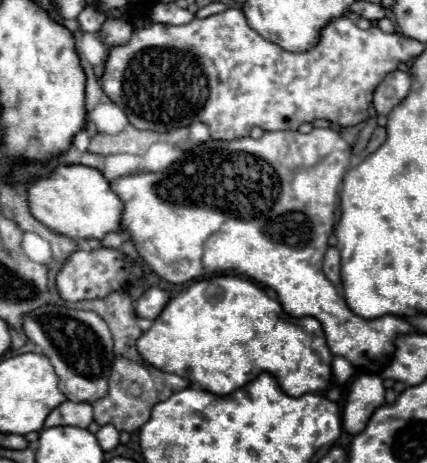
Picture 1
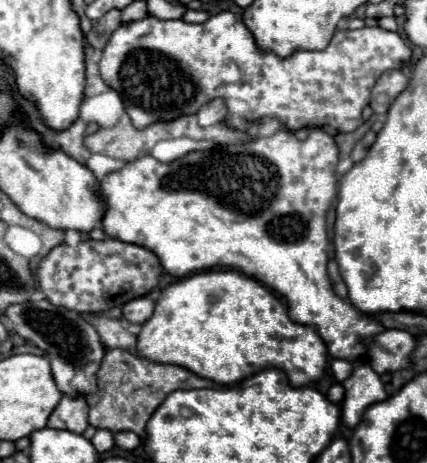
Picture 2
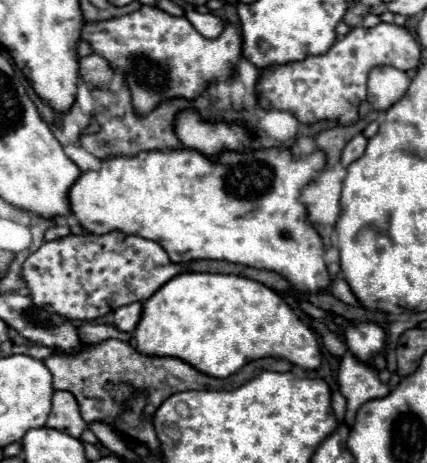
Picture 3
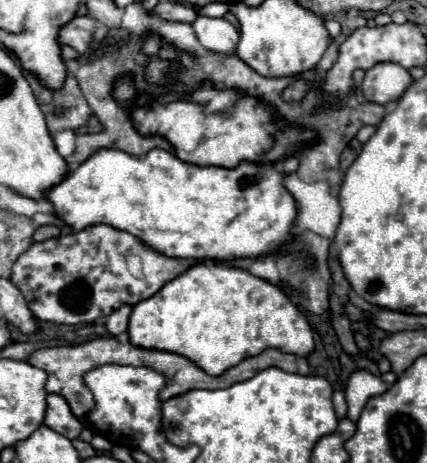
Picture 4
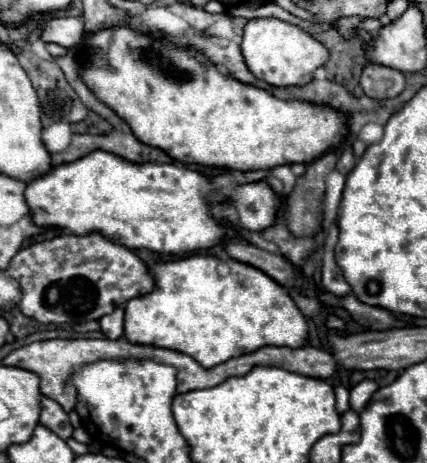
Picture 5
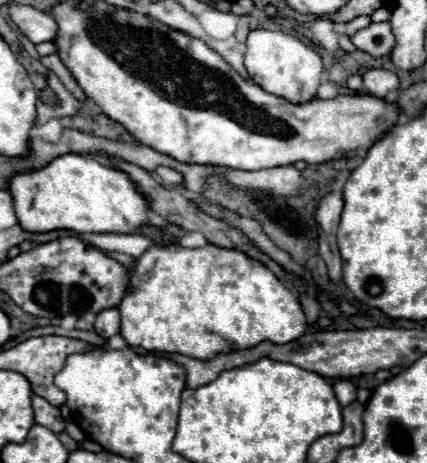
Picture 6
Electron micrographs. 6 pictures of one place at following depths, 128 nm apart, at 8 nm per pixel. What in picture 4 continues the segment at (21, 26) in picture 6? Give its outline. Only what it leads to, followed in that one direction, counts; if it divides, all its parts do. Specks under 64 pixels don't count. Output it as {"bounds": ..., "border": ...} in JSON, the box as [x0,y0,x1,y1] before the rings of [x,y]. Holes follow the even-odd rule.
{"bounds":[58,16,94,54],"border":[[[74,16],[68,24],[64,24],[58,32],[60,44],[72,46],[76,52],[84,54],[94,38],[94,18],[90,16]]]}

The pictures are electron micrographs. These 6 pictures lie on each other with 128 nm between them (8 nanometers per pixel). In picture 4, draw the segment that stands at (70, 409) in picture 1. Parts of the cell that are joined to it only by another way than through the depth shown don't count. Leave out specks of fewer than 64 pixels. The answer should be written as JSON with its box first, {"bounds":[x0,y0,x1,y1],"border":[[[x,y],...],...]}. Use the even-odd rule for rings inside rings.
{"bounds":[44,394,82,440],"border":[[[48,394],[46,398],[48,402],[48,408],[46,408],[46,418],[44,418],[44,424],[52,430],[56,430],[58,434],[74,440],[78,438],[80,430],[82,430],[82,424],[76,420],[76,416],[70,412],[66,400],[62,396],[56,396],[56,394]]]}

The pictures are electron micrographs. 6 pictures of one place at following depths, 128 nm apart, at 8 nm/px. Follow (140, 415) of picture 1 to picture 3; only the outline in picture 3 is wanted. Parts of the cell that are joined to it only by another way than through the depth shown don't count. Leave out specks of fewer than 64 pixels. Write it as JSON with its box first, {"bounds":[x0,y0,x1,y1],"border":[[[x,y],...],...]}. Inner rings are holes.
{"bounds":[44,340,278,424],"border":[[[104,340],[100,344],[90,344],[82,348],[76,354],[64,354],[64,352],[54,352],[50,358],[44,360],[46,368],[54,376],[54,390],[66,390],[74,394],[80,406],[82,418],[90,422],[106,422],[110,424],[118,414],[120,414],[120,404],[114,402],[112,392],[106,390],[106,384],[116,384],[116,382],[128,382],[134,388],[144,388],[150,392],[148,404],[146,404],[146,414],[154,416],[158,406],[172,394],[184,392],[184,390],[232,390],[238,388],[240,384],[246,384],[248,380],[256,378],[262,370],[268,370],[272,362],[278,362],[278,358],[260,358],[252,360],[242,366],[236,374],[228,378],[212,378],[202,372],[198,372],[194,366],[180,358],[170,358],[170,356],[146,356],[140,354],[136,348],[132,348],[128,342],[122,340]]]}

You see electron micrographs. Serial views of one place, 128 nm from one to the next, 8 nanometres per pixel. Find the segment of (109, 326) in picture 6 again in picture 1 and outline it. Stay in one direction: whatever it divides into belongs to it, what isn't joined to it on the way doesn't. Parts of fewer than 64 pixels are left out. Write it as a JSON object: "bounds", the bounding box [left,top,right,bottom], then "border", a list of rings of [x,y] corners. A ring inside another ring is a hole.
{"bounds":[134,288,168,320],"border":[[[148,288],[148,290],[136,300],[134,312],[136,312],[138,318],[154,320],[154,318],[162,312],[162,308],[164,308],[166,302],[168,302],[168,294],[166,294],[164,290],[160,290],[160,288]]]}

